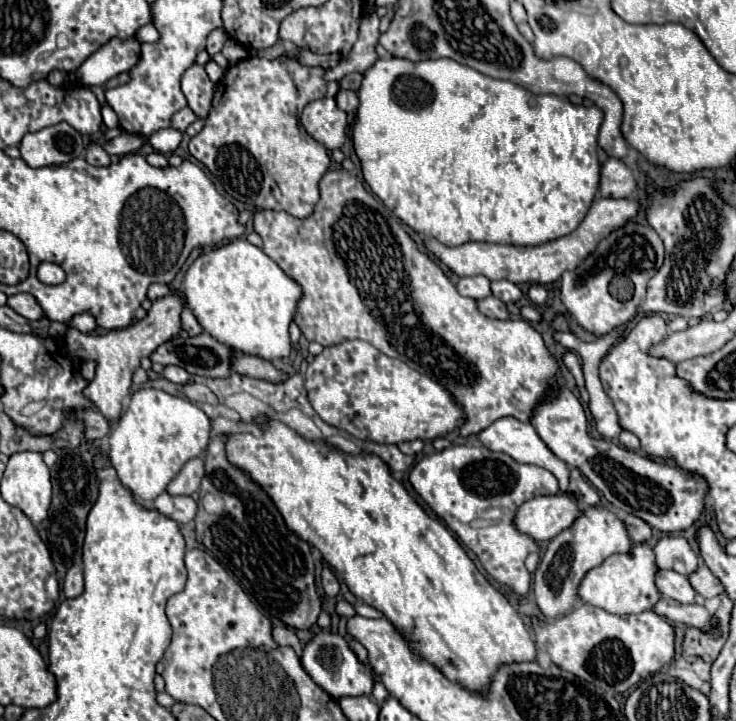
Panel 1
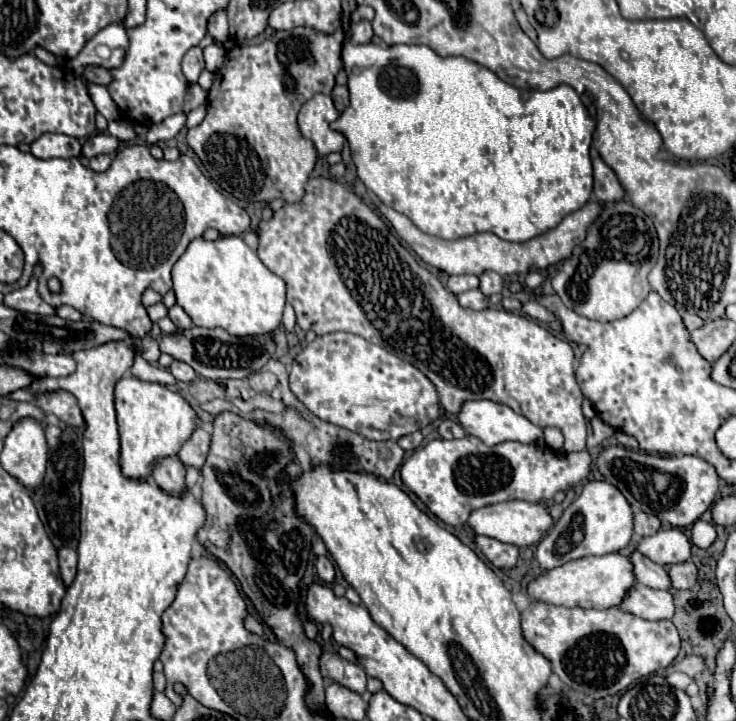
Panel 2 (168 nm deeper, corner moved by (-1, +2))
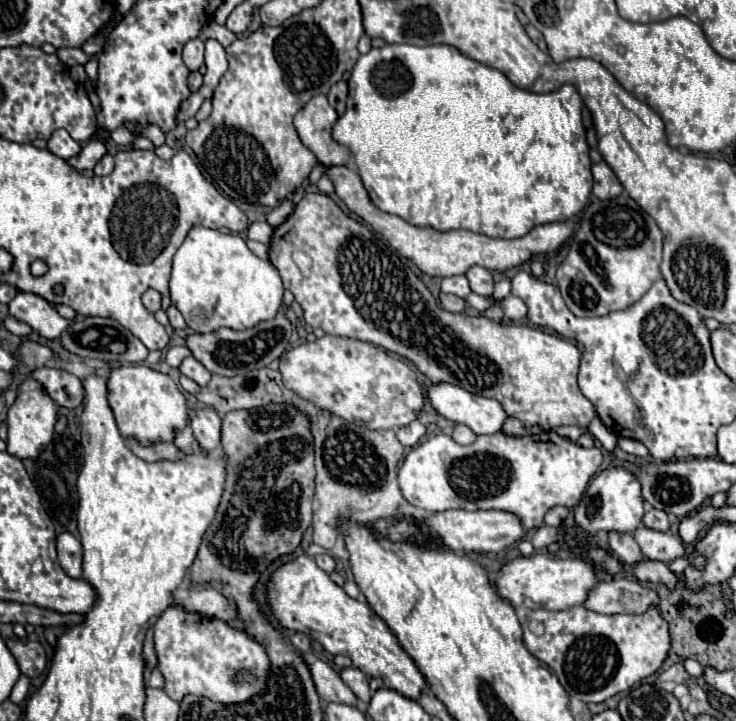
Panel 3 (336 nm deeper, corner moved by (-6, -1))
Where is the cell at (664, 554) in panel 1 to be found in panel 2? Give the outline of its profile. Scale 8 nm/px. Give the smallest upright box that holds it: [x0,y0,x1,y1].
[638,528,690,564]

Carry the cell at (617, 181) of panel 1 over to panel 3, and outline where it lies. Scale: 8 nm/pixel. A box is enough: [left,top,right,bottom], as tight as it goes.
[593,161,623,199]

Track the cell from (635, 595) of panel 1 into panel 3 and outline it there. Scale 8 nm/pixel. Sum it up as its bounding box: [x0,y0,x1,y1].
[495,555,599,611]

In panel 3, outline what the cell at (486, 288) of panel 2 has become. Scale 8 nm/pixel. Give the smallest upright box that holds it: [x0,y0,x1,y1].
[467,267,495,297]

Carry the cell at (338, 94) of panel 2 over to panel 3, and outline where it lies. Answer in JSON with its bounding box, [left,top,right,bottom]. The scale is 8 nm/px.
[327,81,347,115]

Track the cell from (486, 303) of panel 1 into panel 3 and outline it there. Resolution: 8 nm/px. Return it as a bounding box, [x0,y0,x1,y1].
[439,295,467,313]

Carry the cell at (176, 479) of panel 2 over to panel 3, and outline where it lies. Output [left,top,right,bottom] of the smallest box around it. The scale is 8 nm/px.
[129,441,183,463]

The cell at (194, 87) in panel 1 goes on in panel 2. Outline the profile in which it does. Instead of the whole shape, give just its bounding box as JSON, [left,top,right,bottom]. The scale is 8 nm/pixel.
[182,46,204,82]

